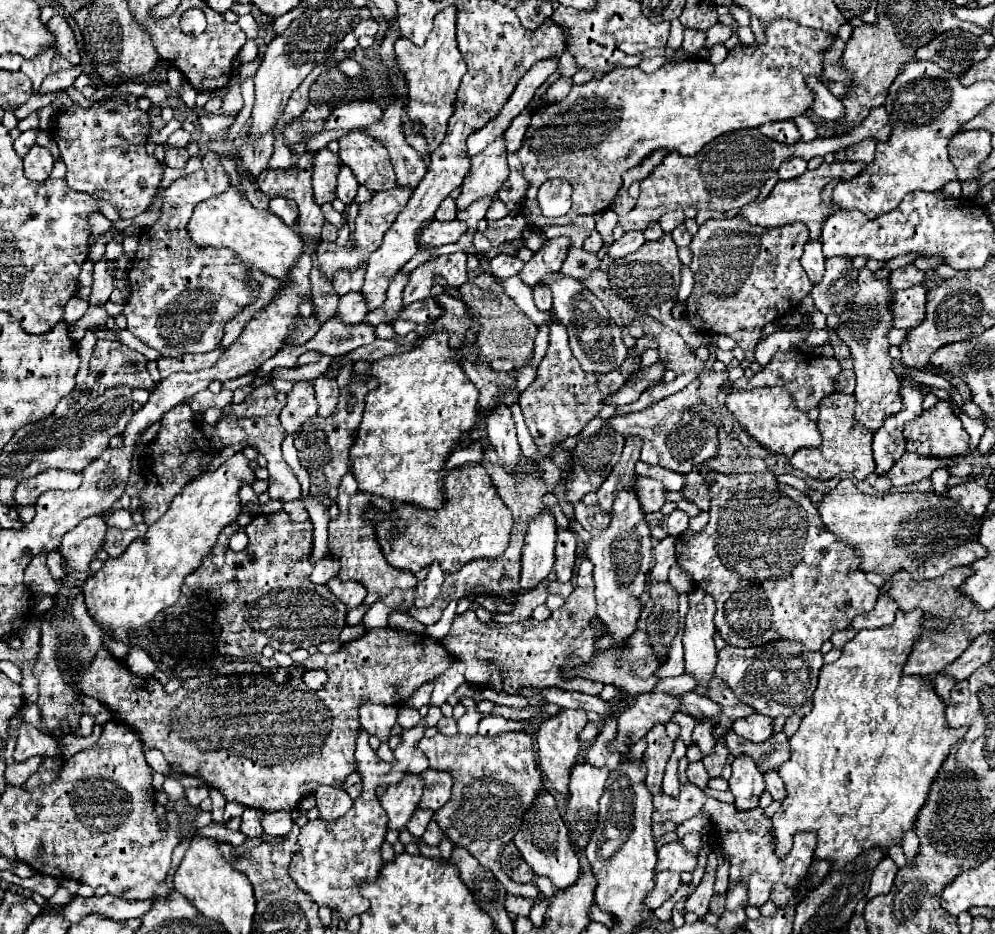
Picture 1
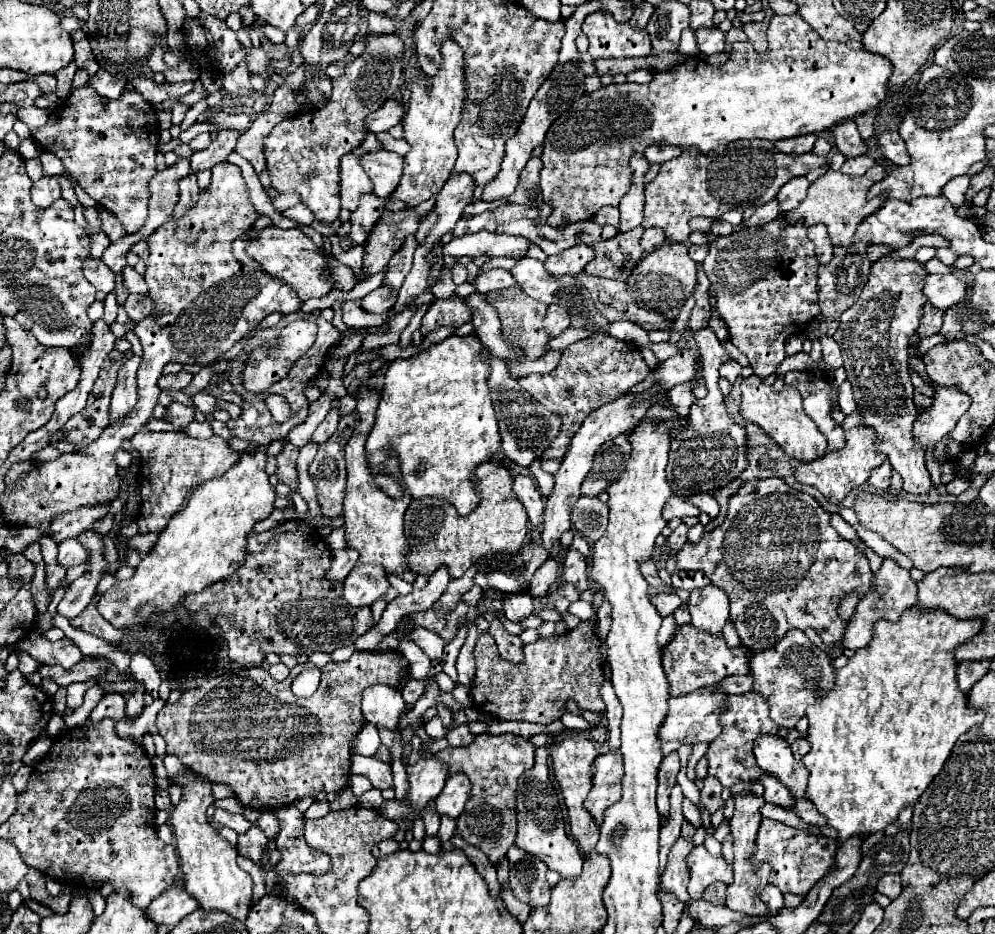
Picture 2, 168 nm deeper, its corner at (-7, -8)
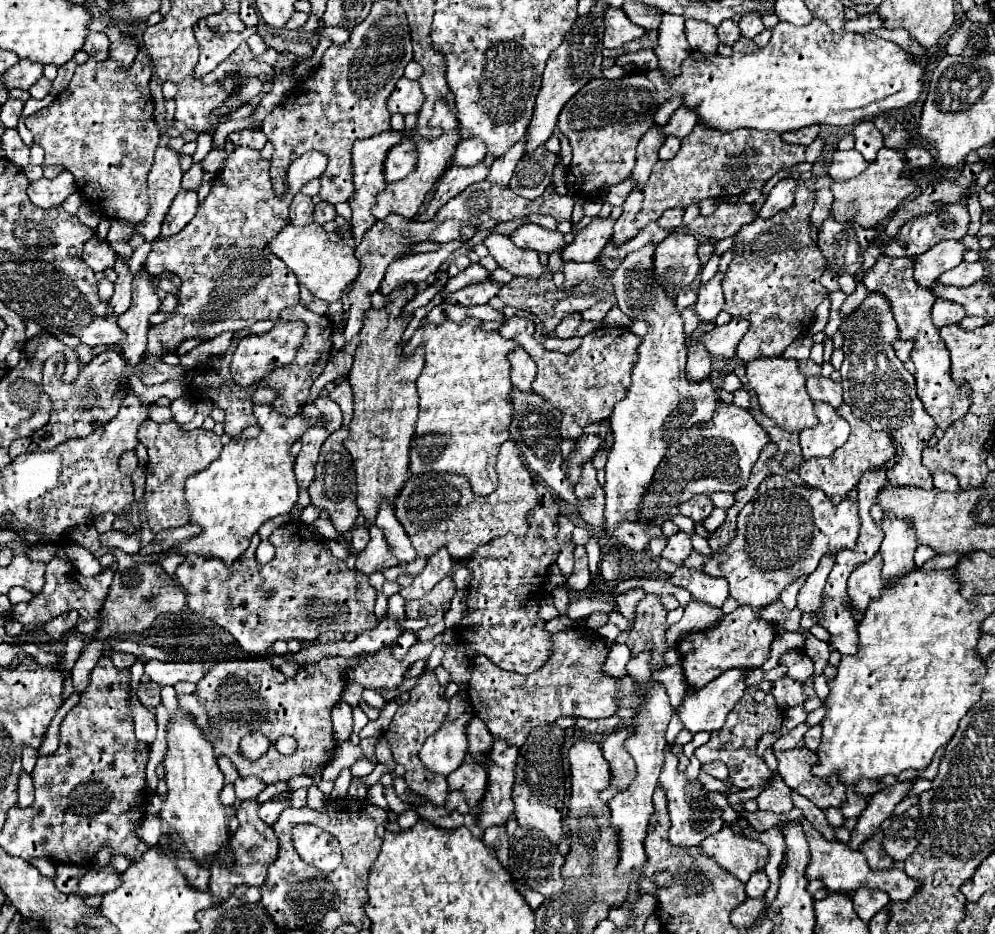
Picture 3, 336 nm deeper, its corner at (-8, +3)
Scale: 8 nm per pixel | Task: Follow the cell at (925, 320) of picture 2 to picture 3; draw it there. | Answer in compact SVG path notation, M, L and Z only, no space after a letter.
M937 300L935 306L933 306L933 310L931 310L931 316L933 316L933 324L937 328L943 328L947 324L957 324L963 318L967 318L967 312L965 312L963 306L955 304L955 302Z

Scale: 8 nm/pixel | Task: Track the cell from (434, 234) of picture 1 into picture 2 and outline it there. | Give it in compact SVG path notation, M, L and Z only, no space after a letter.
M478 231L464 237L454 237L450 243L442 245L444 255L452 257L524 257L528 251L530 241L526 237L512 237L512 235L498 235L490 231Z

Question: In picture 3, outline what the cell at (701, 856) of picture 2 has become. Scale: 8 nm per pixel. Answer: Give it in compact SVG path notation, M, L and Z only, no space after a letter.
M729 826L703 840L701 848L741 882L747 882L753 872L765 870L769 862L769 848L765 844L739 836Z

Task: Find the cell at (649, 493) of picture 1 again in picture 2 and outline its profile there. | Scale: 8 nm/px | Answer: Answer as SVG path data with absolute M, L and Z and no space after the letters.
M670 497L664 511L662 511L662 517L666 521L670 521L674 517L684 517L684 515L700 515L700 511L698 511L698 507L682 501L680 497Z

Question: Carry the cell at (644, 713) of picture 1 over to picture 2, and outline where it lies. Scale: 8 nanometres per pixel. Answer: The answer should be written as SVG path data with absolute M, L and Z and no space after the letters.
M706 687L702 691L694 691L690 695L682 695L682 697L670 697L668 699L668 715L662 721L660 729L658 729L658 741L666 743L666 741L684 741L684 743L710 743L720 735L720 723L718 723L718 715L722 711L722 703L724 703L726 693L722 691L714 691L714 687Z

